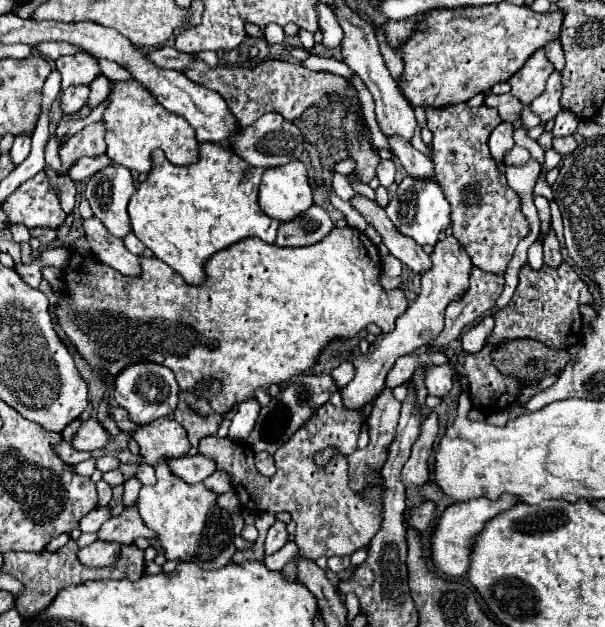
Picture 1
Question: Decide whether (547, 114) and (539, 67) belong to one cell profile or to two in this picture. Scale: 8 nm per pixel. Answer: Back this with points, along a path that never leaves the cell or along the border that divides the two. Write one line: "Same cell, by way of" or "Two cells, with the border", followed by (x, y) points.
Two cells, with the border (531, 104), (537, 97), (540, 97), (540, 94), (544, 93), (545, 83), (547, 82), (547, 79), (555, 71)

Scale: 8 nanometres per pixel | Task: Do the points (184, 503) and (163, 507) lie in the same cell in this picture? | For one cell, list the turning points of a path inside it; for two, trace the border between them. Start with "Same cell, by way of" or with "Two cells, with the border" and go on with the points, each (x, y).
Same cell, by way of (174, 509)

